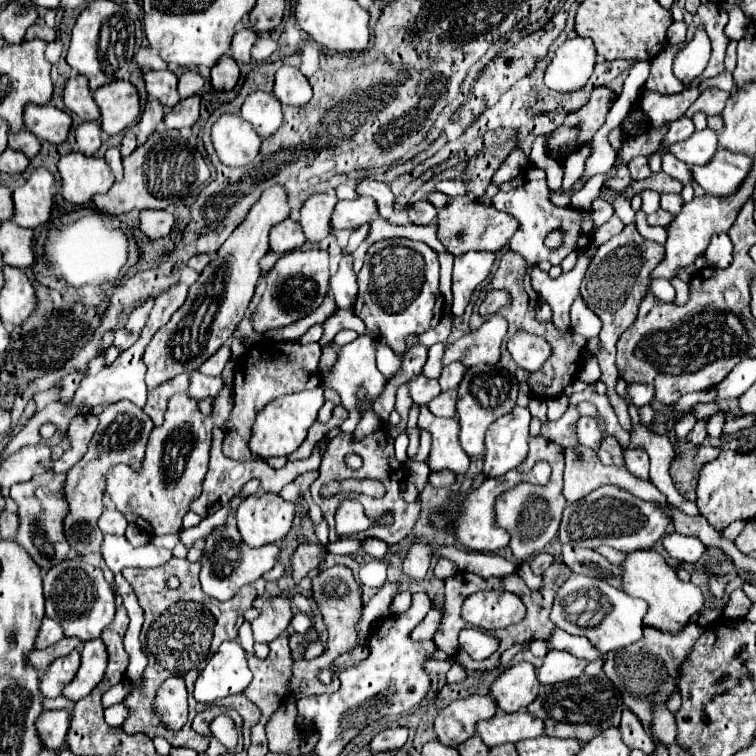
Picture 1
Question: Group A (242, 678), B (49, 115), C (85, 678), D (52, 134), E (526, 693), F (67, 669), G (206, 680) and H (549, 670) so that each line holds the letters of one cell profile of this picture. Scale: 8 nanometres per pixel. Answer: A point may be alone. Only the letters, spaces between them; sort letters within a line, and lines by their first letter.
A G
B D
C
E
F
H

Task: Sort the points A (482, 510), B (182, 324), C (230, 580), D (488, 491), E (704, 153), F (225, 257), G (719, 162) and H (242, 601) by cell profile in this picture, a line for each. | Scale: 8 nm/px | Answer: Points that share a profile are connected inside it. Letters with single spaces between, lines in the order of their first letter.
A D
B F
C
E
G
H

